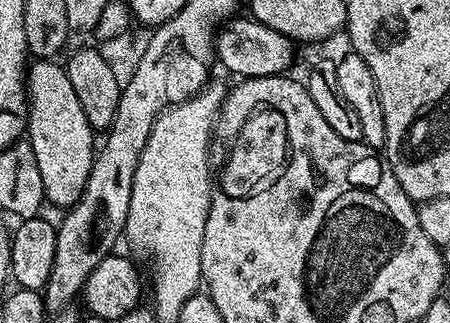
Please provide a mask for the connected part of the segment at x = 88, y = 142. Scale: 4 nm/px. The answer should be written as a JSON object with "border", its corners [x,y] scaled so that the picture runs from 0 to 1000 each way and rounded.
{"border":[[[87,186],[67,201],[60,226],[60,350],[58,430],[78,480],[89,526],[96,601],[107,622],[138,650],[156,647],[184,607],[193,557],[202,548],[202,511],[211,505],[216,446],[198,365],[171,316],[162,254],[153,254],[147,207],[109,186]]]}

